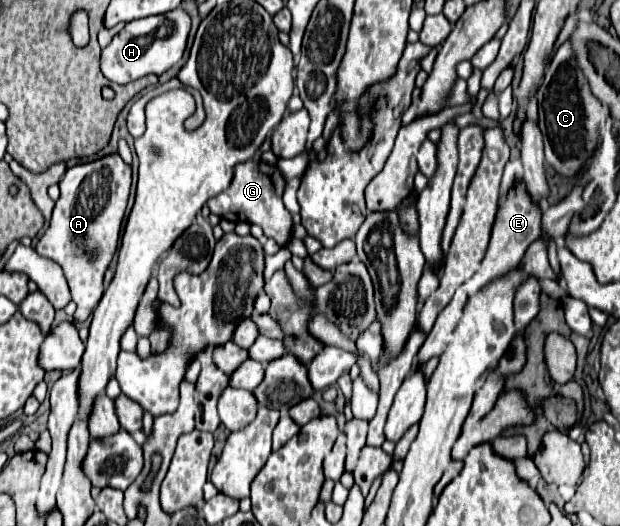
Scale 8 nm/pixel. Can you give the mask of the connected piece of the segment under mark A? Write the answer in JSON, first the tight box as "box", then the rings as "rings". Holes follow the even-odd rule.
{"box":[36,154,132,320],"rings":[[[108,154],[96,162],[76,164],[68,168],[60,180],[60,198],[56,200],[52,222],[38,240],[36,252],[62,266],[72,300],[78,304],[74,320],[86,320],[102,298],[102,278],[118,246],[130,182],[132,166],[126,164],[118,154]],[[94,250],[98,252],[98,258],[96,262],[90,262],[90,252]]]}

